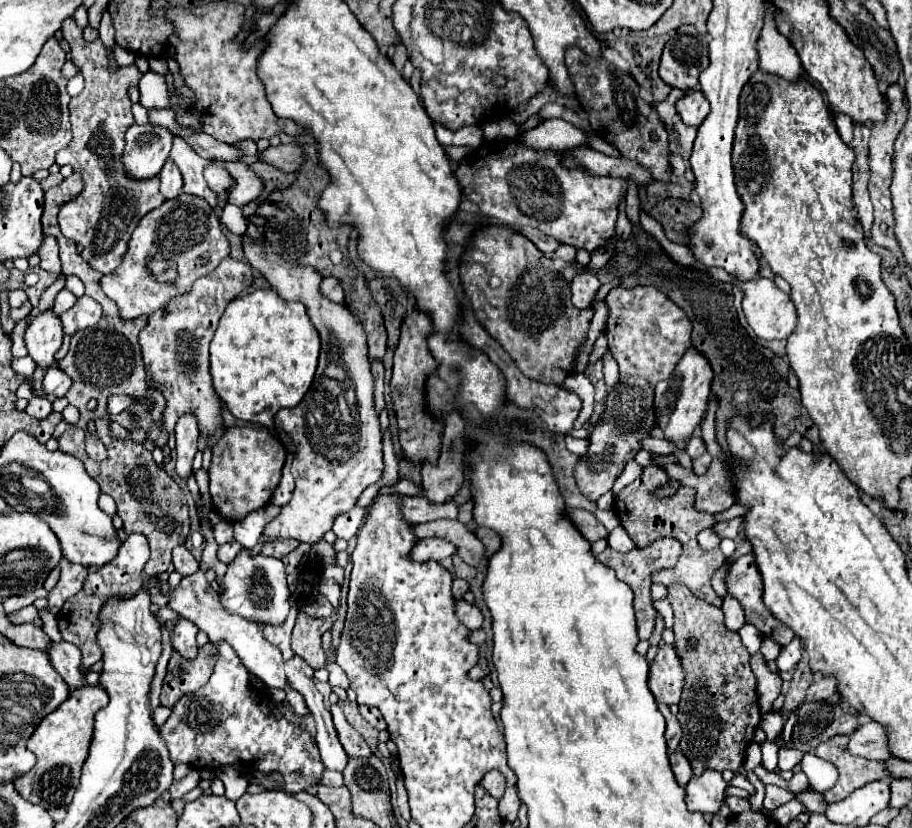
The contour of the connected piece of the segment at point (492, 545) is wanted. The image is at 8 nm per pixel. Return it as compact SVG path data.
M479 529L477 531L477 537L487 547L487 555L489 557L501 549L501 537L495 531L491 531L491 529Z

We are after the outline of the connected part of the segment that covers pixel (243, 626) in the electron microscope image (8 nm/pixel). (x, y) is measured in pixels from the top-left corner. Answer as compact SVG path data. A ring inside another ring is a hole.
M199 569L197 573L193 573L189 577L183 577L181 585L177 589L169 591L169 607L173 607L181 617L193 621L201 631L205 631L209 635L209 641L211 643L227 641L237 651L237 655L243 661L243 665L251 673L255 673L267 687L283 687L287 691L287 701L293 705L293 711L297 715L309 713L303 697L299 693L287 689L287 681L285 681L285 673L283 673L283 657L281 657L281 651L263 637L263 631L253 621L241 619L239 615L231 615L231 613L227 613L221 607L221 601L219 601L217 591L207 581L207 571Z

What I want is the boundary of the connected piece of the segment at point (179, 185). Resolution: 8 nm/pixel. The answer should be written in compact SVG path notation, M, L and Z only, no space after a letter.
M167 159L161 173L159 173L159 179L161 179L161 193L165 195L165 199L175 199L177 195L183 193L183 179L181 179L181 171L177 169L177 165Z

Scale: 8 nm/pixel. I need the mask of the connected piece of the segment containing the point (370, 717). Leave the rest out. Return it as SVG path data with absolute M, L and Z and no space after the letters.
M359 707L359 711L361 711L361 715L363 715L375 729L379 729L379 731L385 729L385 721L383 721L381 713L379 713L375 707Z

